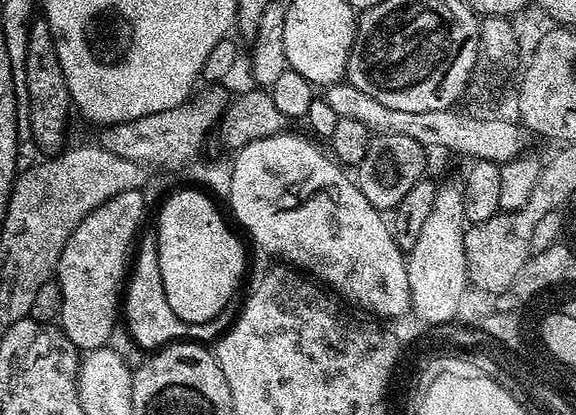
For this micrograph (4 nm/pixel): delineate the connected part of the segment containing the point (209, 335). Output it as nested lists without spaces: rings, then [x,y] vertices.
[[[152,233],[139,236],[138,250],[135,252],[134,262],[126,279],[126,290],[122,295],[122,319],[134,341],[143,349],[159,349],[177,341],[212,341],[226,330],[225,324],[220,324],[220,321],[187,323],[182,321],[182,317],[178,317],[178,313],[174,313],[174,309],[170,309],[170,301],[166,301],[166,289],[162,289],[156,237]]]

